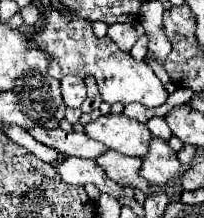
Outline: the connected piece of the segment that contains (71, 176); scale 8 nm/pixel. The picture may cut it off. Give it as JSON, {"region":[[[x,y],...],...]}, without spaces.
{"region":[[[63,156],[63,160],[55,162],[53,168],[61,174],[63,182],[77,186],[77,184],[95,184],[101,192],[111,194],[113,198],[119,198],[121,188],[111,182],[111,178],[107,178],[107,174],[103,172],[103,166],[99,166],[95,160],[81,160],[81,158],[71,158],[71,156]]]}

